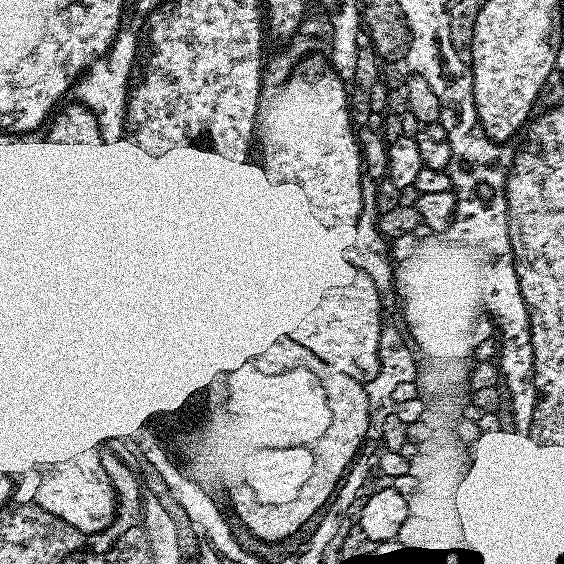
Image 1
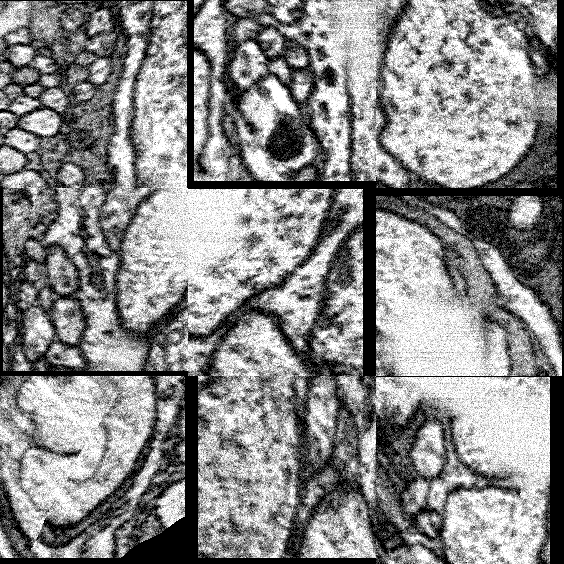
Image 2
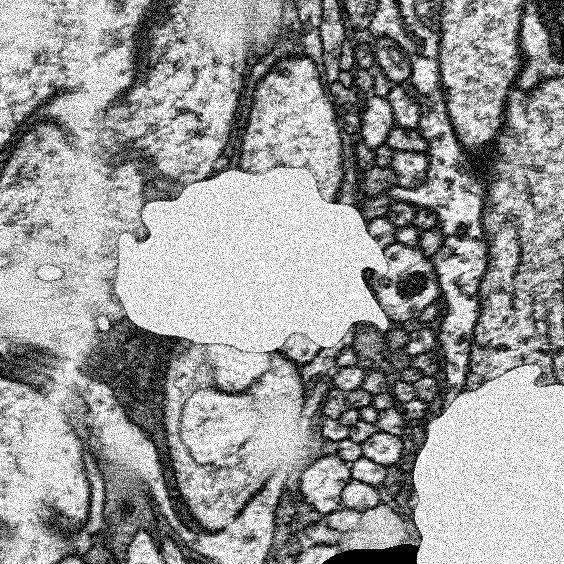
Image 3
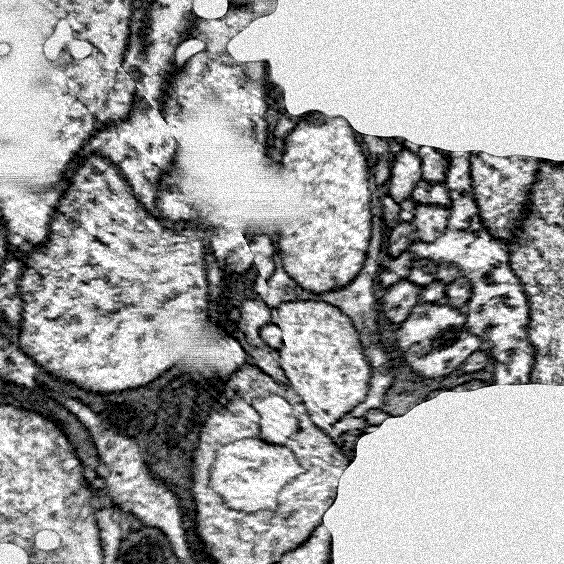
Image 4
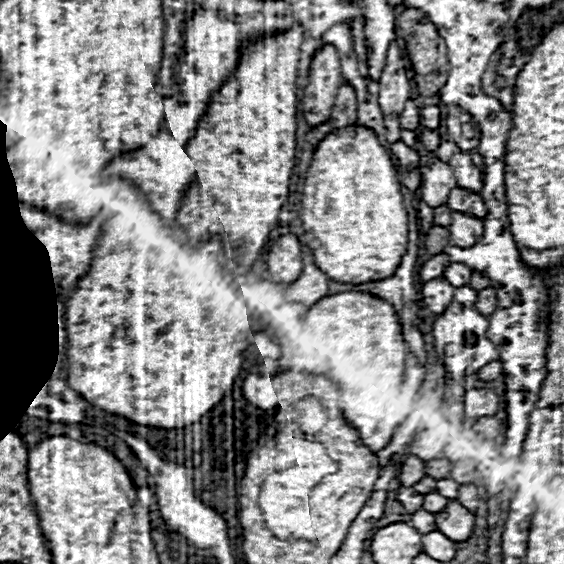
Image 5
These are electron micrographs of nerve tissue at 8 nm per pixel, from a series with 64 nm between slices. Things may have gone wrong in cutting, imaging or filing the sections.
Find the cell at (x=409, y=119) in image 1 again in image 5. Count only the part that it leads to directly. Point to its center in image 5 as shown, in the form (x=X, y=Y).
(x=446, y=152)

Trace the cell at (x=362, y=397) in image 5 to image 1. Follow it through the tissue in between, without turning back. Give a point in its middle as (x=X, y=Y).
(x=327, y=308)

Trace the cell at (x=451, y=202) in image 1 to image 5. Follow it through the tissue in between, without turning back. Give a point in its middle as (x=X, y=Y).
(x=465, y=231)

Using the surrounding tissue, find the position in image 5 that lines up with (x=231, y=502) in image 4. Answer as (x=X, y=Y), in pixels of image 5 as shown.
(x=276, y=530)

